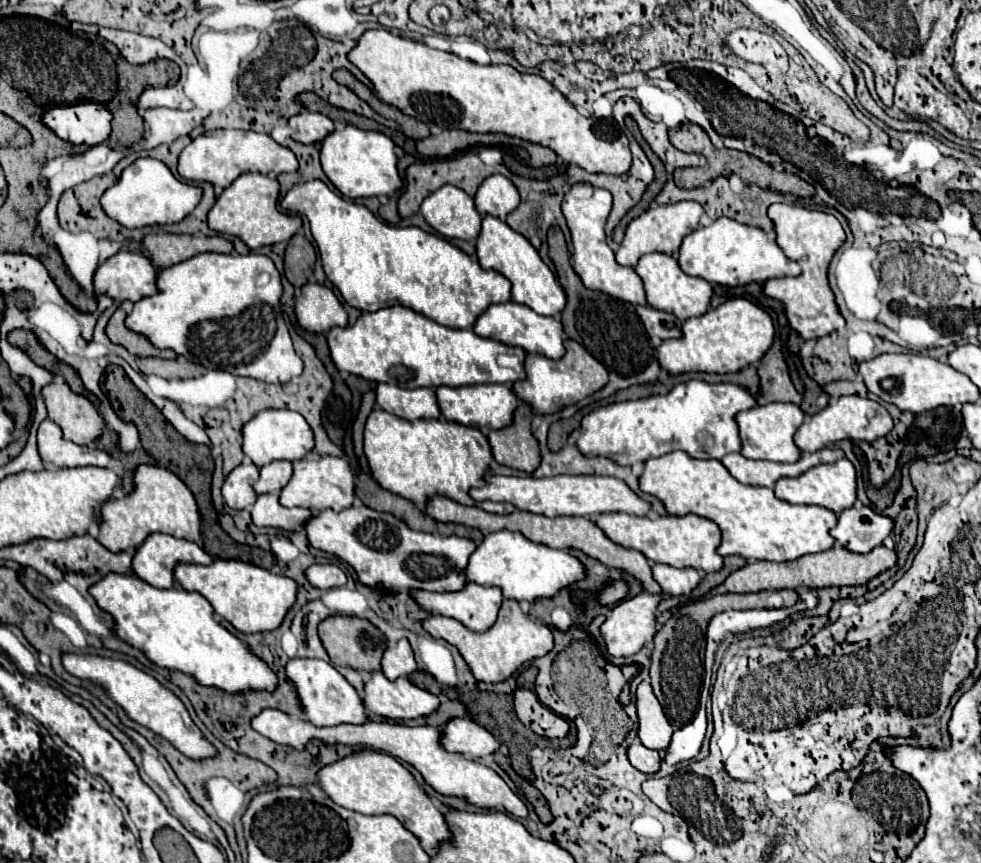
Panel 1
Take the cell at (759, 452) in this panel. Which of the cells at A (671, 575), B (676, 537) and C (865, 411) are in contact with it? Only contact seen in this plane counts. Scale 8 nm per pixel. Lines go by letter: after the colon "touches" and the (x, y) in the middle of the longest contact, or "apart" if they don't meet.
A: apart
B: apart
C: touches (795, 433)

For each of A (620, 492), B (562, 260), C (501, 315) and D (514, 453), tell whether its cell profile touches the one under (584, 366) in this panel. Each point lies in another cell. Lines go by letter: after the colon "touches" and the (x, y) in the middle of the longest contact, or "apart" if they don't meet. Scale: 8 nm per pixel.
A: apart
B: touches (591, 354)
C: touches (548, 356)
D: touches (530, 406)

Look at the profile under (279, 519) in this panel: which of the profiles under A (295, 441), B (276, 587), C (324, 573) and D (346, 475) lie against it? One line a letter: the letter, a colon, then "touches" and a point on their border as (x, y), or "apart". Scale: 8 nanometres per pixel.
A: apart
B: apart
C: apart
D: touches (293, 506)

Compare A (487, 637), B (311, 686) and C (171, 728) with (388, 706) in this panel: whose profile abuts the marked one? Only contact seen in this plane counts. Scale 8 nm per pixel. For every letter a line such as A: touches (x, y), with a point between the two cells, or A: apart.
A: apart
B: touches (364, 704)
C: apart

